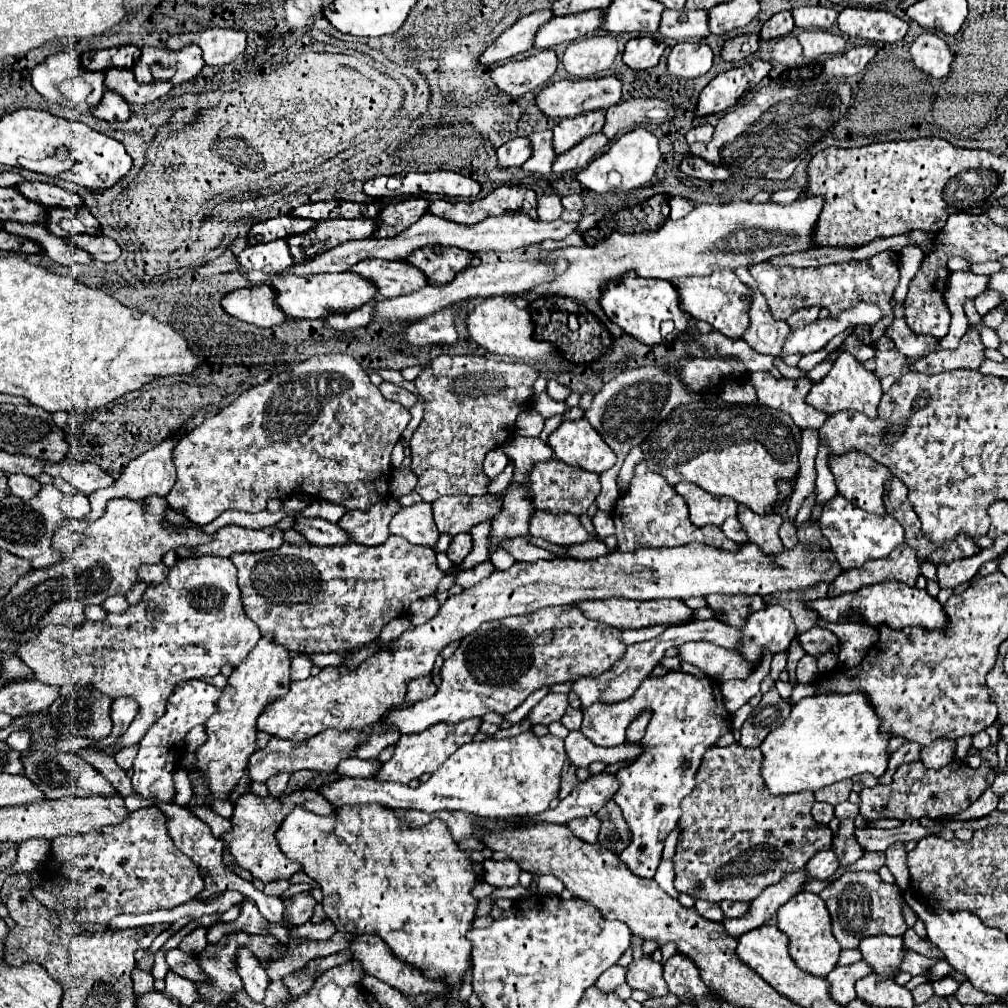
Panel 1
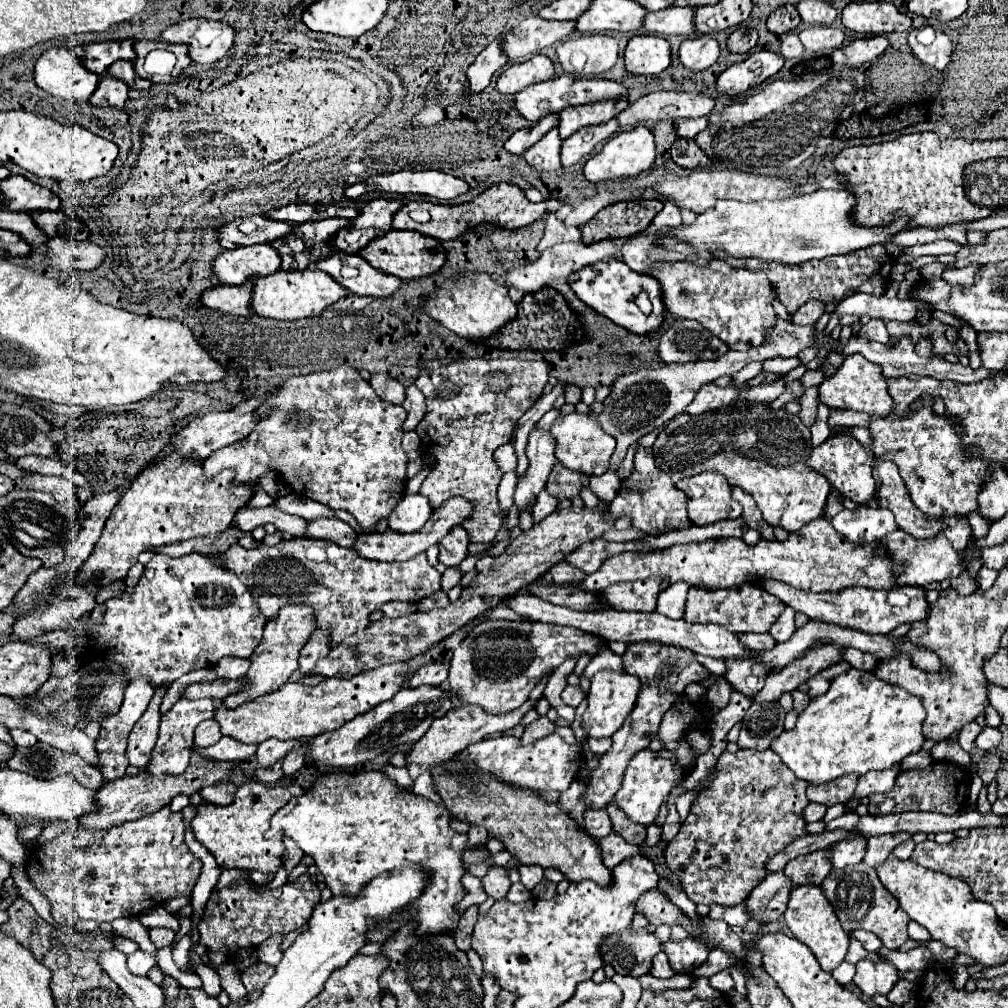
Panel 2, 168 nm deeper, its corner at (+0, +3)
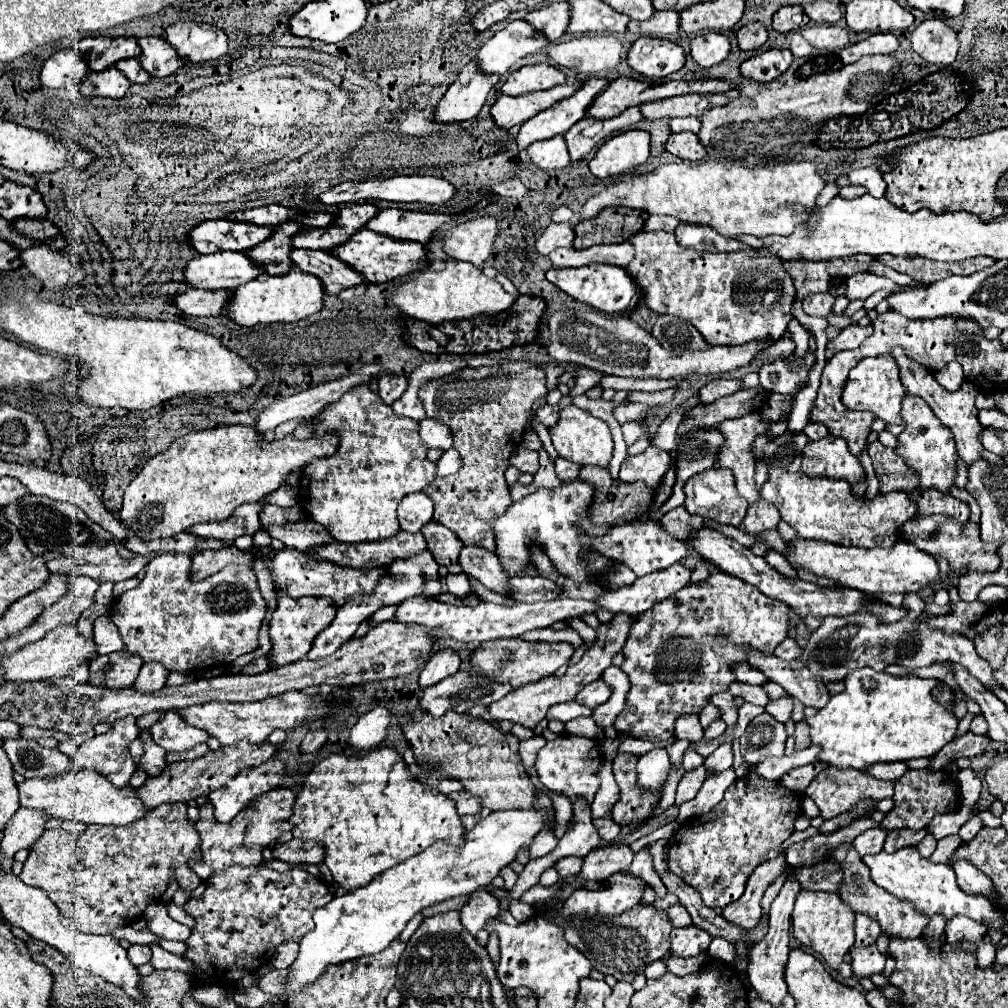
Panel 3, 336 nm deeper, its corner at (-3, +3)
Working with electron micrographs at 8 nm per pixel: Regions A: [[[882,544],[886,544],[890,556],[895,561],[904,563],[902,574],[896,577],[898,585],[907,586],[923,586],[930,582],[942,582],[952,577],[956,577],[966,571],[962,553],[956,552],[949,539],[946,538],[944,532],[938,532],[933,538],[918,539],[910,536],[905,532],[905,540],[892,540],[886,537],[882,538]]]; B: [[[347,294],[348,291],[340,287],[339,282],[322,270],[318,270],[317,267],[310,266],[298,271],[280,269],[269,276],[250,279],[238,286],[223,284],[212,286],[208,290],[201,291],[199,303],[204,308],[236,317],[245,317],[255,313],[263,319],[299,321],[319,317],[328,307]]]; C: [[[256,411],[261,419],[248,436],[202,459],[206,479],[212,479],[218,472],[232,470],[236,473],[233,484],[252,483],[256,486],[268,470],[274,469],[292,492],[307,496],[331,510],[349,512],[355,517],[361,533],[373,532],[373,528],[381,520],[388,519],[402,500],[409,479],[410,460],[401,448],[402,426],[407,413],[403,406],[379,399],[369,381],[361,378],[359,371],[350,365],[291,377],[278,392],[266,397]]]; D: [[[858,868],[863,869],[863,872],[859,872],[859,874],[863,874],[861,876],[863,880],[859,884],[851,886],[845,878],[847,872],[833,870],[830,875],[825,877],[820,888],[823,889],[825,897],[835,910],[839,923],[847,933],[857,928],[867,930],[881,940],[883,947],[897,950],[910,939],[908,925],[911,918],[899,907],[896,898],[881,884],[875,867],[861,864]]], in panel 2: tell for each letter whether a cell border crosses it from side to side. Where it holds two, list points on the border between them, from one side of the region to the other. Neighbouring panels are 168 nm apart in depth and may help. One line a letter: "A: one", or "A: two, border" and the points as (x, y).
A: one
B: two, border (252, 279), (250, 296), (252, 312)
C: one
D: one

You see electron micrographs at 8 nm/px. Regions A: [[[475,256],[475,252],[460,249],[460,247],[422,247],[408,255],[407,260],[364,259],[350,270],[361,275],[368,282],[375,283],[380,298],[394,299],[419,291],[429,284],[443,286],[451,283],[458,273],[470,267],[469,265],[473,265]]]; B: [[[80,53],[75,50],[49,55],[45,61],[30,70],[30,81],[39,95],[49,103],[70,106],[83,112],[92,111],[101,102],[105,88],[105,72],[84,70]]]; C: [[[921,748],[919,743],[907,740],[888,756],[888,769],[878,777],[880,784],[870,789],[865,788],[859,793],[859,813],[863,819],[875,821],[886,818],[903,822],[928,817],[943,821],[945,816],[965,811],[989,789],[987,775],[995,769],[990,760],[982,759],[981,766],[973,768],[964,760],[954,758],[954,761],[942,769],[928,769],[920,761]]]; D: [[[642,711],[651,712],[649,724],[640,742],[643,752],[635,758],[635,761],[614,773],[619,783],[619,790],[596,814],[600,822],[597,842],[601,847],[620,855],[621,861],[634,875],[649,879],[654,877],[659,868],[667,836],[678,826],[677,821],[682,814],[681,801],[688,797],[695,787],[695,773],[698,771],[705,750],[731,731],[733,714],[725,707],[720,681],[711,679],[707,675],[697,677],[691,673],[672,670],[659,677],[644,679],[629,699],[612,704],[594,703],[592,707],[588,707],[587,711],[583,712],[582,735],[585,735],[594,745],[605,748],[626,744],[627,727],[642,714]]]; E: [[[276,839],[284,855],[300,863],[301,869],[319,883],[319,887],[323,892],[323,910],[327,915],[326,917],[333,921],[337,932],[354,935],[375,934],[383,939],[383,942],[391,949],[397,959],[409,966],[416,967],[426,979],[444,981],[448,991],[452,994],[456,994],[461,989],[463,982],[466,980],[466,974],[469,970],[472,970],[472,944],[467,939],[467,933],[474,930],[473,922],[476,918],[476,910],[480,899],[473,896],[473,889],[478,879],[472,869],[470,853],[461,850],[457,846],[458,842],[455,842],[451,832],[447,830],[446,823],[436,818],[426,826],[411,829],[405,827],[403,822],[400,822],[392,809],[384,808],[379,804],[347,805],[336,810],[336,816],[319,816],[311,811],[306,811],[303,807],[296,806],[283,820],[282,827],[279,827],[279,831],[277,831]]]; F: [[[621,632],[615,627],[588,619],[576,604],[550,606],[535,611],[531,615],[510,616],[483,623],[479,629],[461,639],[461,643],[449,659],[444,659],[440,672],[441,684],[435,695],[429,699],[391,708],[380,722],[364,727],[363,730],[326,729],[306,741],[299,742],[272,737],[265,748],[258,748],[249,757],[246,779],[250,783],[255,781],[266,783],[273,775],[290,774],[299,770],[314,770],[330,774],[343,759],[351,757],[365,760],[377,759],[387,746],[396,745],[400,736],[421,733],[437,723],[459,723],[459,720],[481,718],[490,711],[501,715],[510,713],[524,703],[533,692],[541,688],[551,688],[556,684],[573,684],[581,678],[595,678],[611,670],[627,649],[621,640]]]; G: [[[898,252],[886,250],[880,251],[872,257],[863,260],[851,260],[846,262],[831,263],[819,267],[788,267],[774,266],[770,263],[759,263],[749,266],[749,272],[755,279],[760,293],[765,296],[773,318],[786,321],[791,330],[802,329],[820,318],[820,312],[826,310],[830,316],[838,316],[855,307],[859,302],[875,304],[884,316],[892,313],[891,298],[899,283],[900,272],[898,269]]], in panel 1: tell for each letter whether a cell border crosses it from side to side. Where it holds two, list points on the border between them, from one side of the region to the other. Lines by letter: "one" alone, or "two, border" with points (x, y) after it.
A: two, border (405, 260), (416, 266), (429, 283)
B: one
C: two, border (919, 761), (902, 763), (894, 771), (890, 783), (880, 784)
D: two, border (611, 800), (620, 809), (631, 833), (628, 845), (620, 854)
E: one
F: two, border (380, 722), (385, 728), (393, 727), (399, 736)
G: two, border (822, 309), (816, 305), (799, 308), (786, 320)

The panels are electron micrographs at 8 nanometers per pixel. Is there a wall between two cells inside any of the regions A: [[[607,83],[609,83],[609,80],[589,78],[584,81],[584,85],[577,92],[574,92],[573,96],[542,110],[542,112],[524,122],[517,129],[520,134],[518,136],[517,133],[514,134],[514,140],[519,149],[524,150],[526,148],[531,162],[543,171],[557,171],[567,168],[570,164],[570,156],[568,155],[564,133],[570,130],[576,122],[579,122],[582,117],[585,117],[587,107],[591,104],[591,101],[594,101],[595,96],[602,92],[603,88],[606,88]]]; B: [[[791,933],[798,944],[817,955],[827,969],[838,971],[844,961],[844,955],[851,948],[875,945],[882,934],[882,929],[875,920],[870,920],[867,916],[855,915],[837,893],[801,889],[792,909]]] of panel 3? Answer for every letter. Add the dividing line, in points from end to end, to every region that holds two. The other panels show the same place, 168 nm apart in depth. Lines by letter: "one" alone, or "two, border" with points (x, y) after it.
A: two, border (563, 135), (556, 134), (546, 139), (537, 140), (526, 148)
B: two, border (855, 915), (854, 931), (853, 946)

